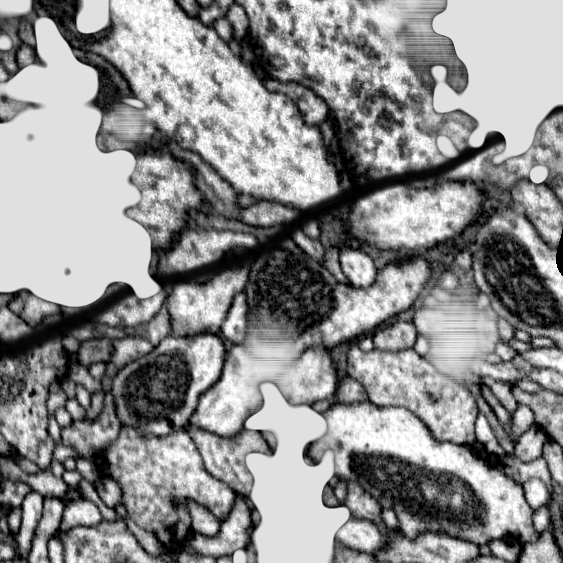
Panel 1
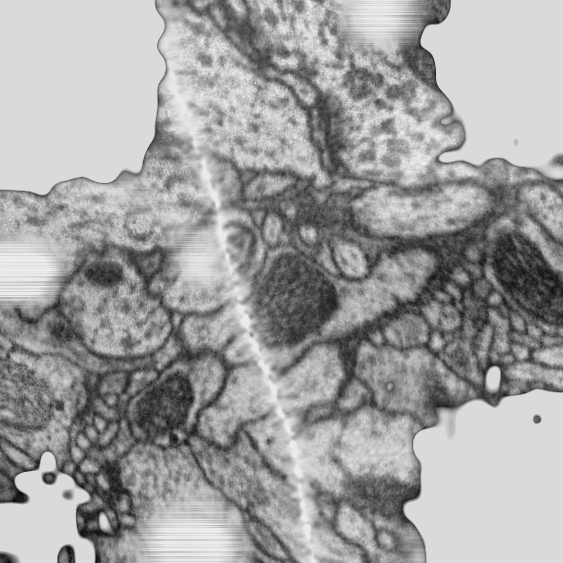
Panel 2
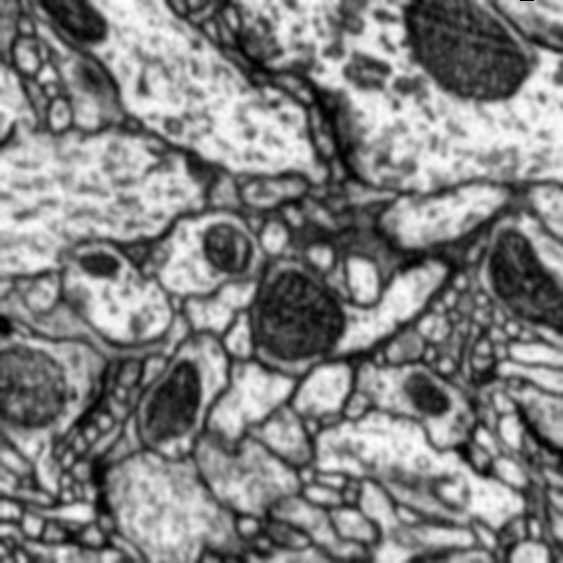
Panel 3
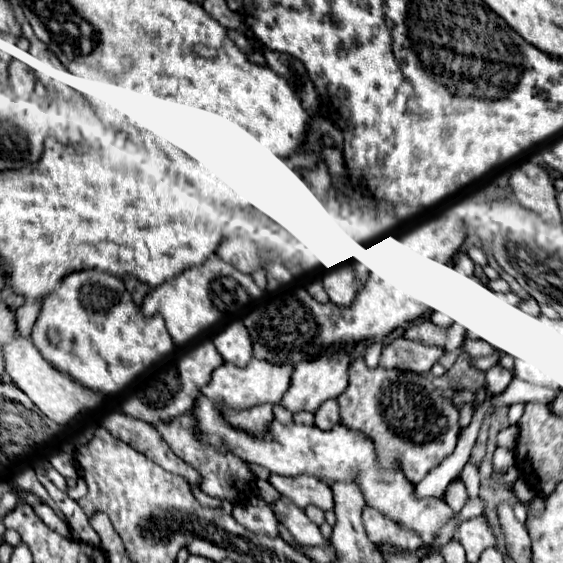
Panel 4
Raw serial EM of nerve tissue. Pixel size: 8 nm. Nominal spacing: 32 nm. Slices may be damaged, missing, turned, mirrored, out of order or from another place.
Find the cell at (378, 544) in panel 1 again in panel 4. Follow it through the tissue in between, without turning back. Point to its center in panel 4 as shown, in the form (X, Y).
(306, 533)

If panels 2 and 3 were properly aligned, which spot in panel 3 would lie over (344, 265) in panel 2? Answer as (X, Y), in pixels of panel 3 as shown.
(359, 292)

